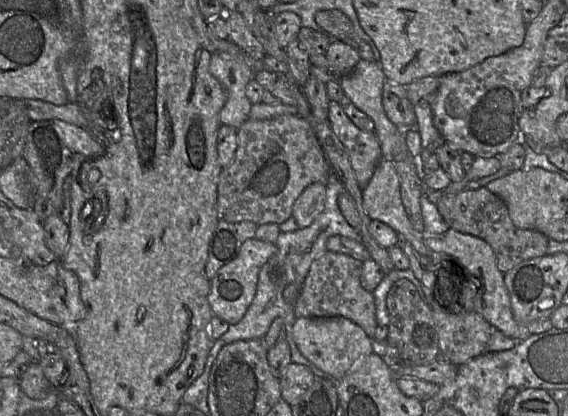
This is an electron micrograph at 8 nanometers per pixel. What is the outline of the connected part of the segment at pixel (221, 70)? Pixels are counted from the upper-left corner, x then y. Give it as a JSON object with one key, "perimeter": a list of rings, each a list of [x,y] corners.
{"perimeter":[[[227,53],[212,54],[209,70],[226,93],[219,122],[221,125],[238,129],[249,119],[252,103],[246,96],[246,87],[254,72],[246,62],[237,60]]]}

